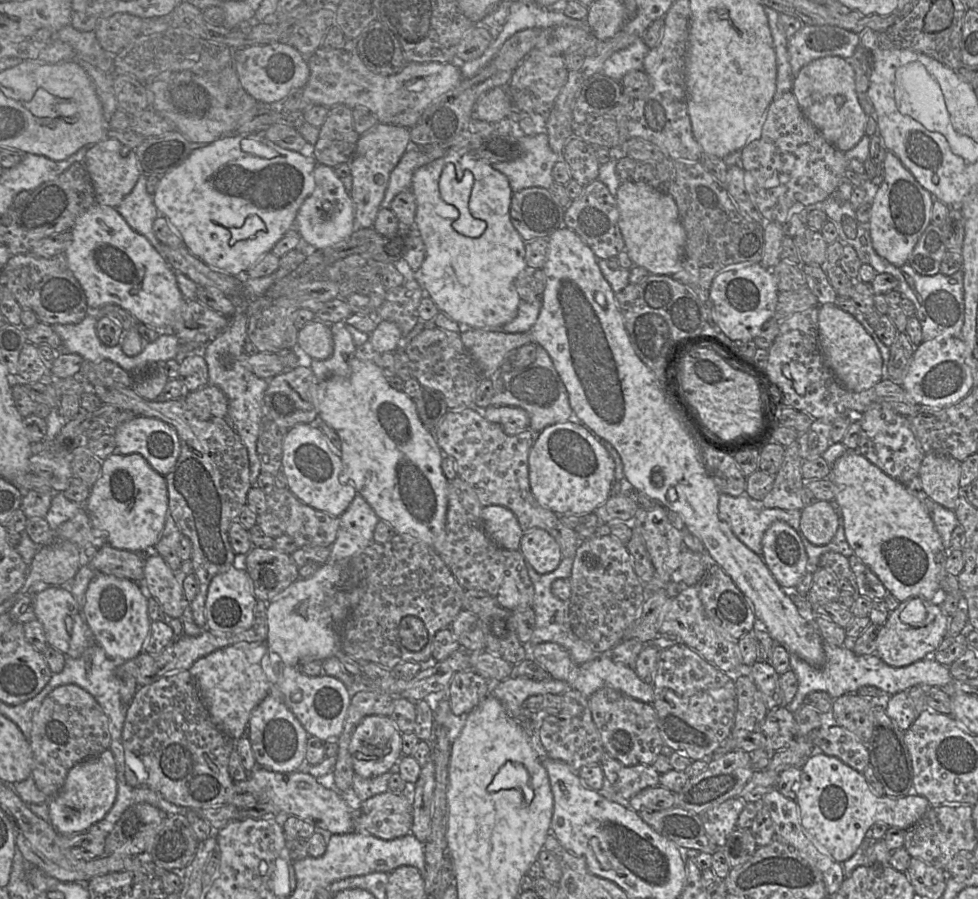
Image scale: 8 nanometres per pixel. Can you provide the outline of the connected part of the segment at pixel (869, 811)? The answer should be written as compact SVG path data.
M822 752L812 754L803 764L795 794L803 828L816 838L819 848L841 864L855 854L874 823L884 822L889 827L906 831L922 819L931 807L929 801L918 794L902 798L875 796L863 773Z

